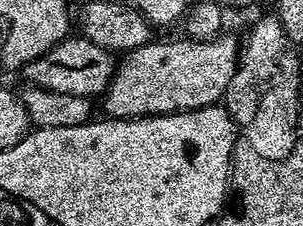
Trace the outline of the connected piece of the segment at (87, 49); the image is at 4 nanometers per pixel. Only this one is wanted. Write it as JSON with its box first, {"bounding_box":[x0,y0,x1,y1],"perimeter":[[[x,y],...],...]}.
{"bounding_box":[20,36,116,100],"perimeter":[[[68,36],[63,42],[58,42],[51,50],[44,52],[44,56],[23,66],[20,74],[27,78],[27,83],[45,90],[94,100],[105,95],[114,79],[115,69],[116,58],[111,51],[92,44],[87,38]]]}

